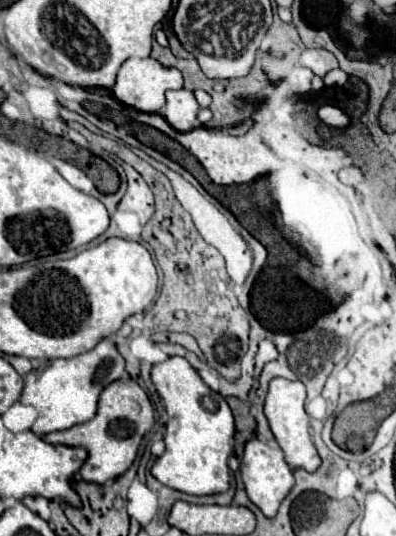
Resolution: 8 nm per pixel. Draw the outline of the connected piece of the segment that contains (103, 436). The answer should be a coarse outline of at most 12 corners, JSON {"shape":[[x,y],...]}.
{"shape":[[129,376],[99,396],[93,420],[41,436],[81,446],[85,482],[105,484],[135,460],[153,406]]}

